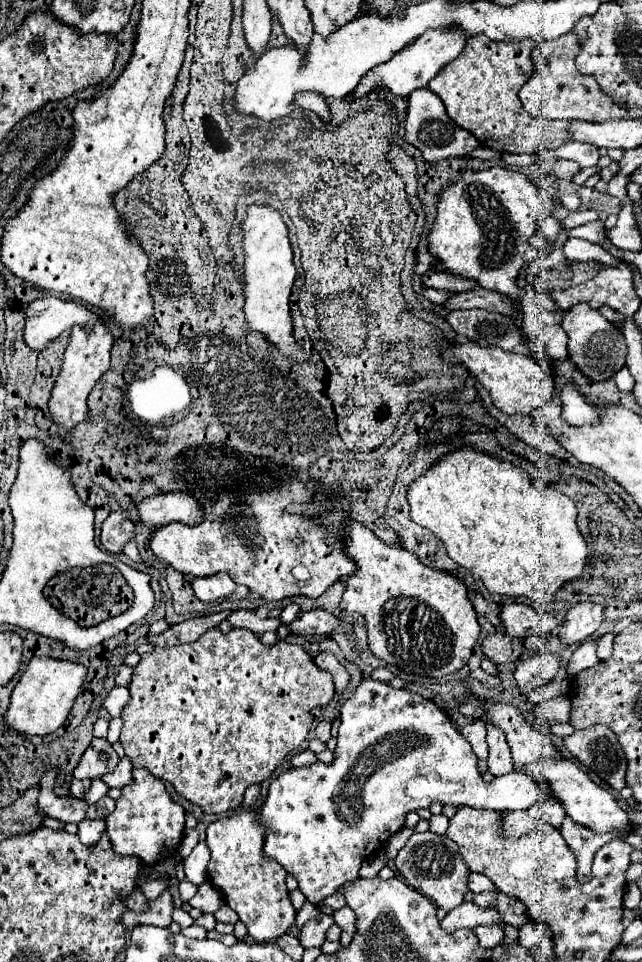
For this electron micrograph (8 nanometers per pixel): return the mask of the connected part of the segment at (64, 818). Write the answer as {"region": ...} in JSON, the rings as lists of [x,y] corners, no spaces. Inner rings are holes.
{"region":[[[53,790],[39,794],[39,812],[43,816],[61,820],[61,822],[81,822],[87,812],[87,804],[71,796],[55,796]]]}

